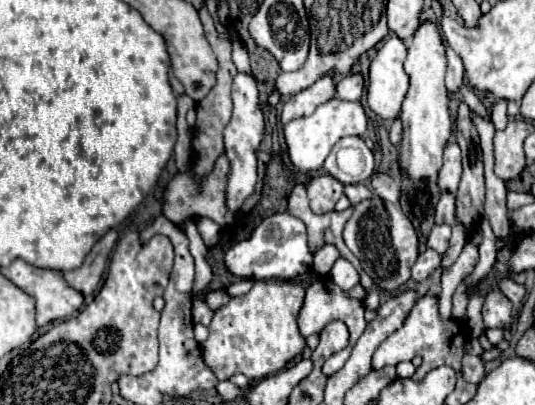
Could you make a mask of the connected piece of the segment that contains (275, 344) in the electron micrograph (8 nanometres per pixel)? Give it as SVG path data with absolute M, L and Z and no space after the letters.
M256 281L250 293L230 297L224 307L214 311L210 321L210 335L200 345L204 363L216 373L218 379L230 379L234 373L244 373L248 379L260 381L266 375L278 373L306 347L306 341L300 335L296 323L302 299L302 285L268 281Z

